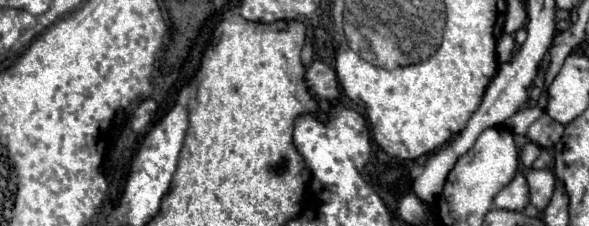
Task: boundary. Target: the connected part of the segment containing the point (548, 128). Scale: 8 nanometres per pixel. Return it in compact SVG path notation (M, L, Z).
M542 114L526 132L526 138L534 144L538 144L540 148L548 148L548 146L554 146L560 136L564 132L564 126L562 124L554 124L554 120L548 116L548 114Z

